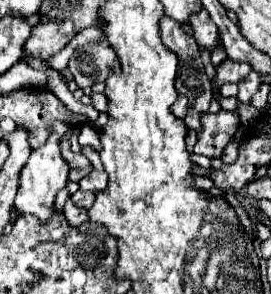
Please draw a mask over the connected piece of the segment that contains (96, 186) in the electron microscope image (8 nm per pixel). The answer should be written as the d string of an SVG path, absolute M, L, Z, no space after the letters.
M96 169L80 181L82 191L94 191L94 193L104 191L106 185L108 185L108 175L104 171L96 171Z

